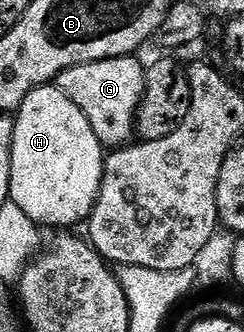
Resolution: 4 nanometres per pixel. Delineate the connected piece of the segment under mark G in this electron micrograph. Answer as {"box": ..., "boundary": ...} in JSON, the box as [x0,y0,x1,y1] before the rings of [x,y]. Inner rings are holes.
{"box":[56,56,146,148],"boundary":[[[134,56],[96,60],[68,68],[56,79],[58,90],[88,116],[103,147],[121,148],[135,141],[138,109],[146,91],[146,66],[138,60]]]}

